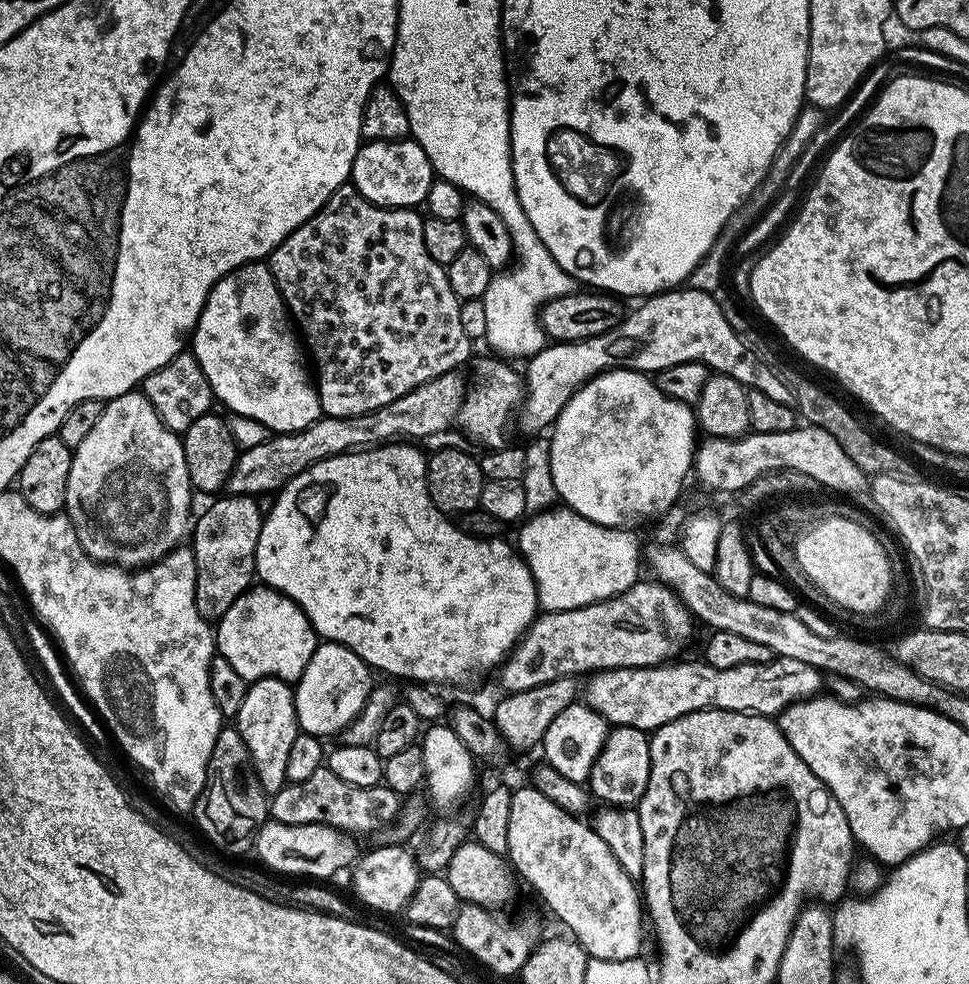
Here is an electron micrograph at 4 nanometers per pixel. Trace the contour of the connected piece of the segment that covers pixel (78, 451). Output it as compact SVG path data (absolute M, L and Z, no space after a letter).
M133 390L105 403L102 418L98 418L90 435L73 451L64 508L86 555L101 564L135 570L147 568L167 552L181 547L183 540L180 539L183 536L185 539L190 532L192 496L194 489L186 470L183 439L158 418L143 391Z

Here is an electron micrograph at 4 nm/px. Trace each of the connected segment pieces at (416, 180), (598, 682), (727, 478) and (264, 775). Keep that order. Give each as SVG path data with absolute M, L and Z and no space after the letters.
M411 138L402 140L369 140L361 143L358 154L354 158L352 167L351 183L356 183L355 191L369 200L371 204L377 204L383 208L416 208L423 205L428 198L428 191L432 185L434 173L432 163L422 150L422 146Z
M781 656L773 658L770 662L765 664L743 664L742 666L730 666L730 670L718 670L714 666L697 662L697 664L676 664L680 662L665 662L659 666L650 668L605 668L597 671L595 674L587 677L588 685L583 685L582 700L589 708L593 708L601 718L607 720L612 726L630 726L637 728L646 733L651 733L657 728L661 728L664 724L674 722L678 718L682 718L691 712L698 710L706 710L707 708L717 708L718 710L734 710L735 712L755 712L757 716L766 716L769 718L779 717L784 709L790 707L792 704L797 704L800 700L806 700L809 696L817 695L821 691L820 680L822 680L822 673L814 666L806 666L806 662L797 662L794 658L782 658Z
M797 426L783 434L749 431L738 440L708 436L699 441L694 453L694 476L712 492L743 493L767 472L806 474L814 478L821 489L833 488L836 492L860 492L866 488L866 473L856 465L854 458L838 446L834 434L815 426Z
M271 676L249 683L242 710L234 718L234 727L242 734L242 742L250 750L258 782L265 793L282 790L286 783L286 761L290 755L290 745L294 743L298 731L296 723L296 693L287 680Z

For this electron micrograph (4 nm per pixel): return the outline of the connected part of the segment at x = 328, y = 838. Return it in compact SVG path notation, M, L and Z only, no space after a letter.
M269 819L256 831L254 853L261 860L259 863L273 873L285 872L288 876L304 876L300 878L324 882L327 876L334 875L339 868L347 869L357 859L358 851L352 840L351 835L337 832L325 824L283 824Z

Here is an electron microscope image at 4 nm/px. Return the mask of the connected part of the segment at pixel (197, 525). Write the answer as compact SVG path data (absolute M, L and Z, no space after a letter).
M224 494L216 499L220 498L195 517L190 532L190 547L196 559L196 605L198 614L209 622L220 621L241 594L253 587L258 534L264 525L257 497Z

